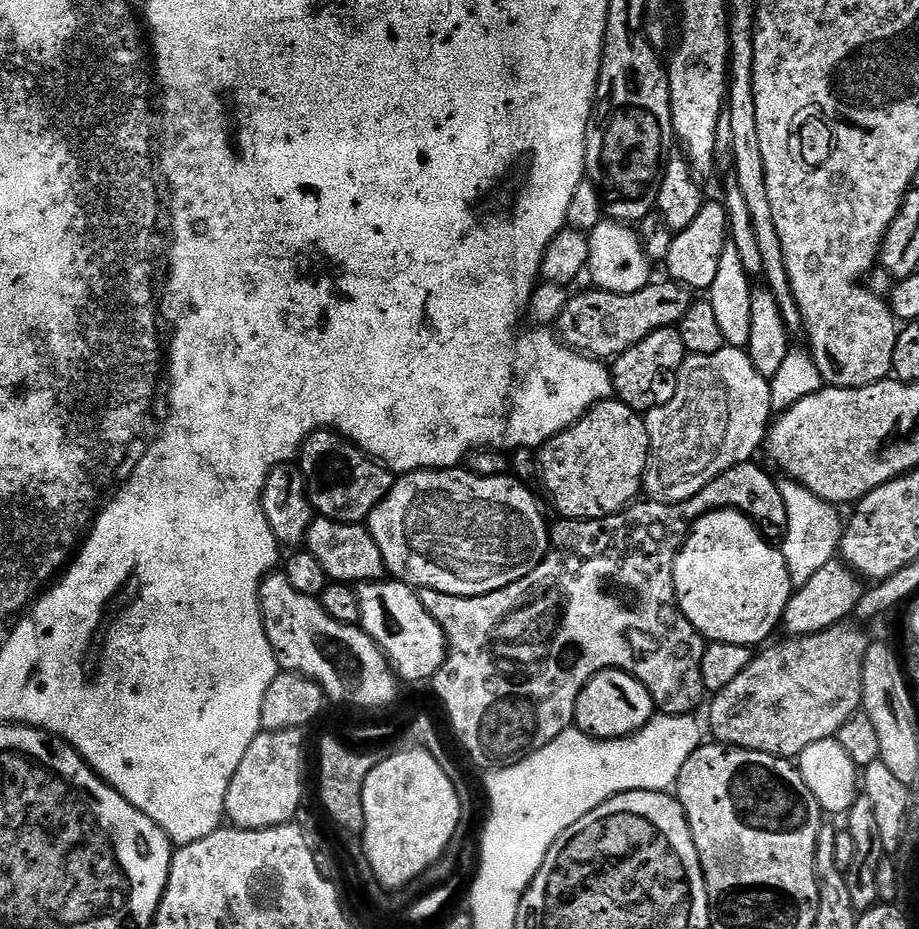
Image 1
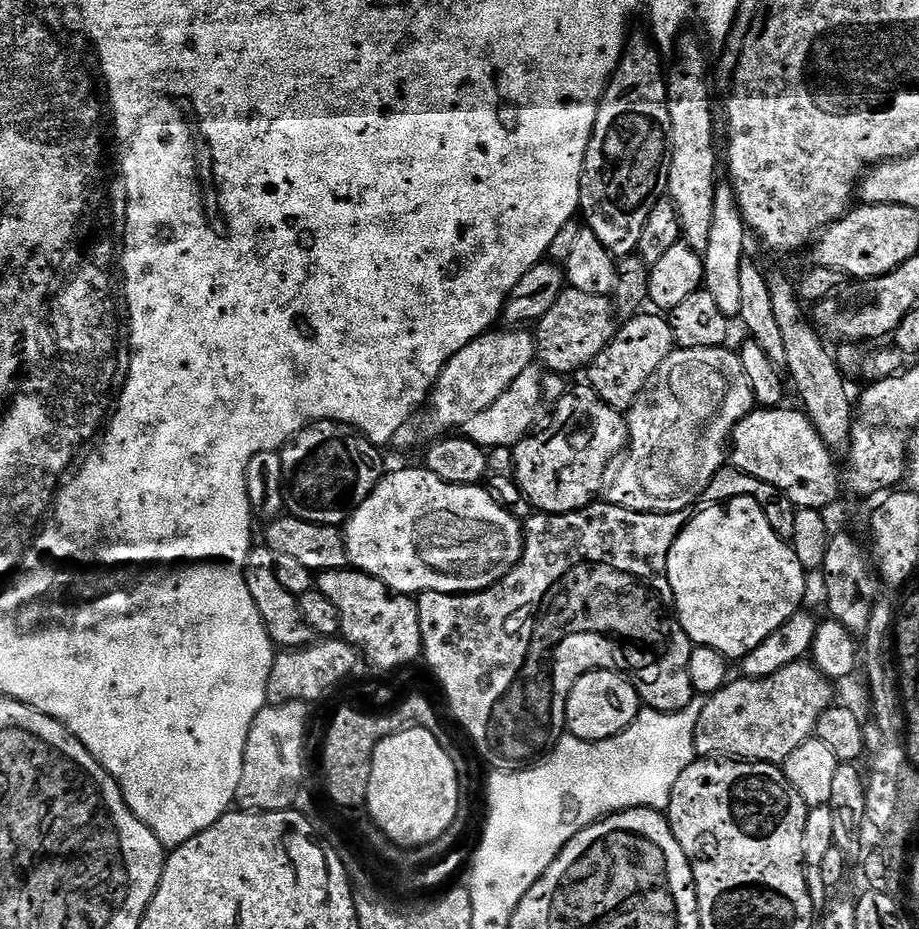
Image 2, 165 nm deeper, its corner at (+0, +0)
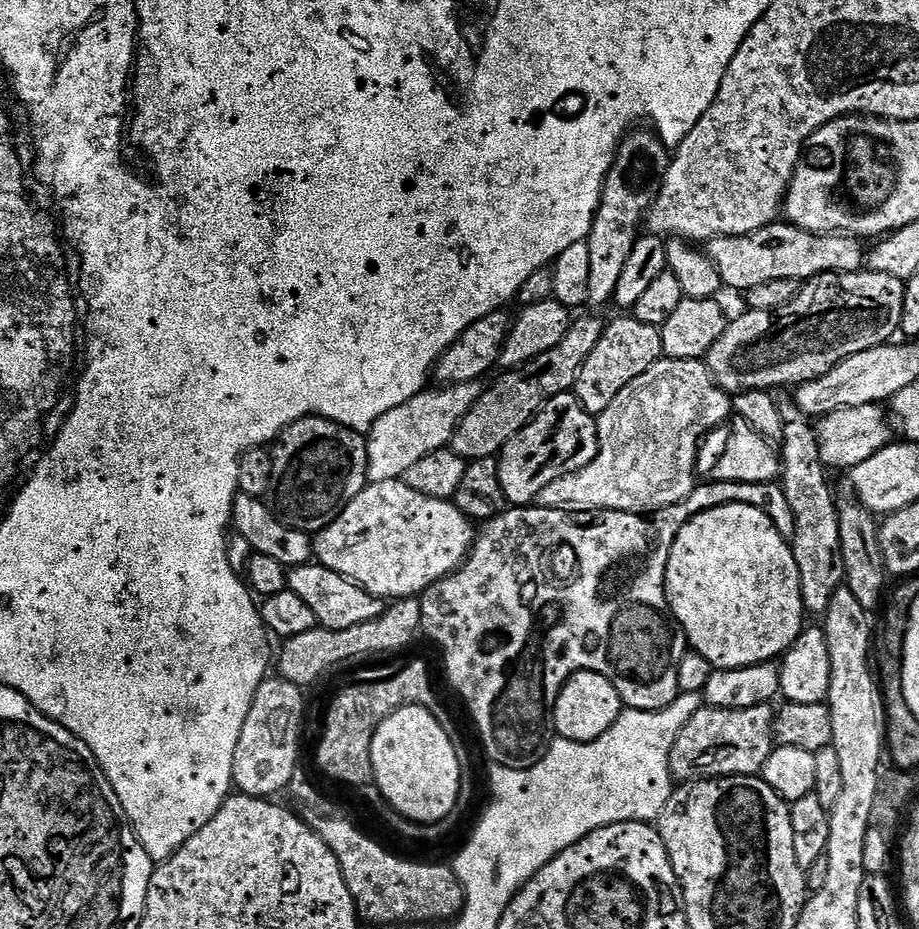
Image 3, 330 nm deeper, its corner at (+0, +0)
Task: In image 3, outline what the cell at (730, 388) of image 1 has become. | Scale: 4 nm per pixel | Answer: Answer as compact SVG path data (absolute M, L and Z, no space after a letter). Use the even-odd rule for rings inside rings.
M662 358L646 374L638 374L610 406L598 417L598 454L590 466L581 472L571 472L546 486L536 495L535 503L541 508L566 510L567 512L638 512L651 514L682 502L698 483L696 477L696 451L700 439L711 428L716 428L724 419L733 415L732 396L716 385L704 360L670 360Z

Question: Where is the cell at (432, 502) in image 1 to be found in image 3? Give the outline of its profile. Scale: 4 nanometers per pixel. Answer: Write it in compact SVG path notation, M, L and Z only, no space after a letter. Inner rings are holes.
M403 479L369 483L367 488L314 536L314 556L319 564L353 580L370 594L395 602L416 598L434 582L456 571L468 558L474 543L474 524L452 500L439 500L420 494Z

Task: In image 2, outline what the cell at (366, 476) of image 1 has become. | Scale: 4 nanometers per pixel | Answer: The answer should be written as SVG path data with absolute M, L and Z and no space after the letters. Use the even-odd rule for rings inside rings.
M317 420L280 449L287 515L315 524L343 525L386 475L381 449L336 420Z

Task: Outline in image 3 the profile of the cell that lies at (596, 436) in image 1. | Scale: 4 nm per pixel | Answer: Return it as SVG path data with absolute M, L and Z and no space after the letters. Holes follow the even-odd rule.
M575 391L550 398L536 417L518 434L514 434L514 438L510 438L507 446L500 451L500 481L509 505L531 505L536 495L550 486L550 482L590 466L600 445L596 421L597 417L591 416L582 402L578 402Z

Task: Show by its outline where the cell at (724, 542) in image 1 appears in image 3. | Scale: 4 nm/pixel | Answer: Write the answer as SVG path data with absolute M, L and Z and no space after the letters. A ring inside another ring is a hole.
M727 504L726 506L711 508L702 514L689 518L686 526L682 526L678 538L674 538L674 546L670 550L670 558L666 566L664 589L668 599L668 608L672 611L672 618L679 624L680 631L683 632L685 640L688 641L689 649L702 654L702 658L706 658L706 662L710 662L713 669L745 668L746 666L775 661L777 658L783 657L788 647L799 638L800 633L806 627L806 621L804 621L806 613L802 602L800 579L798 578L798 562L794 562L791 543L784 540L782 534L778 534L778 530L774 530L774 522L770 522L770 518L766 518L766 514L762 514L762 510L758 510L754 506Z

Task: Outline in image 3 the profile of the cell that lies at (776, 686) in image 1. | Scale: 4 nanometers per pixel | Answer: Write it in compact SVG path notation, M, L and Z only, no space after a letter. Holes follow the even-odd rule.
M763 704L762 706L750 706L750 710L722 710L721 708L709 708L700 706L700 709L680 724L680 733L674 742L674 750L670 750L670 770L677 781L687 782L690 780L710 780L717 776L754 776L763 773L766 758L770 758L774 747L774 737L772 735L772 721L774 719L774 708L772 704Z

